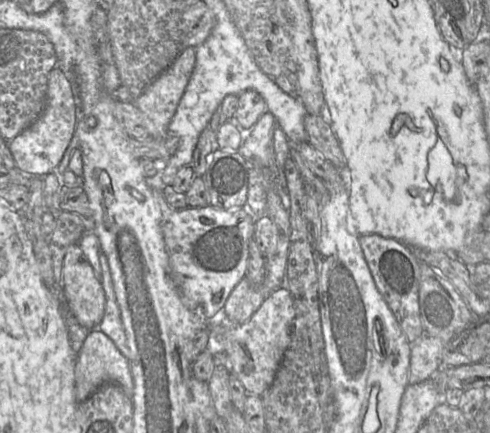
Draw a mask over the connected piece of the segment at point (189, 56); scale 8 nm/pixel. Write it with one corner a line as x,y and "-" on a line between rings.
188,47
134,100
154,124
156,137
164,138
185,92
196,62
196,47

